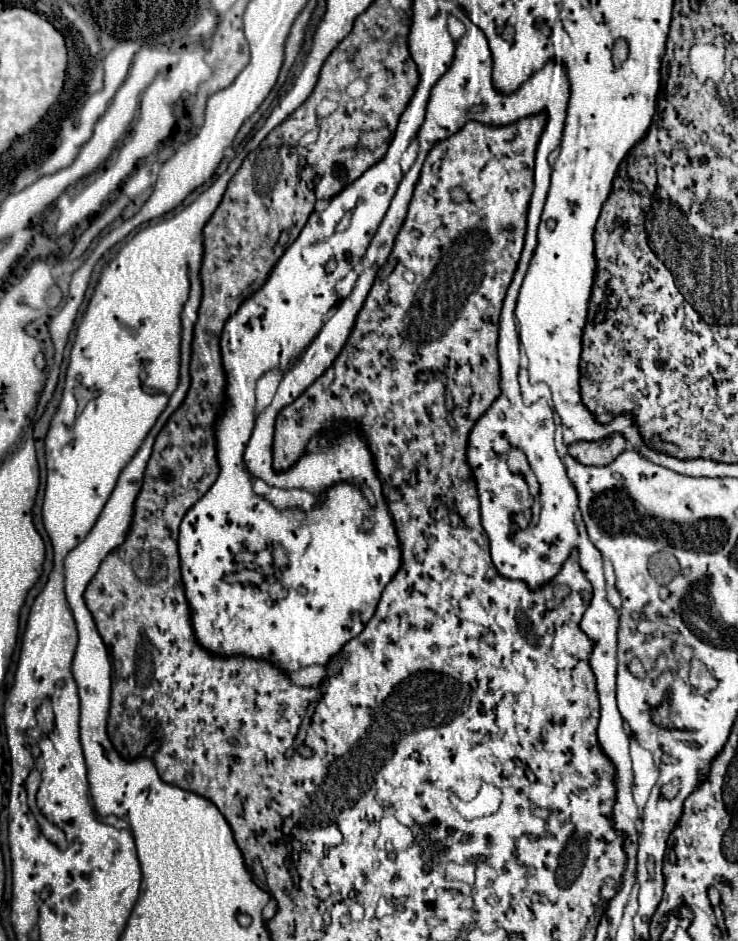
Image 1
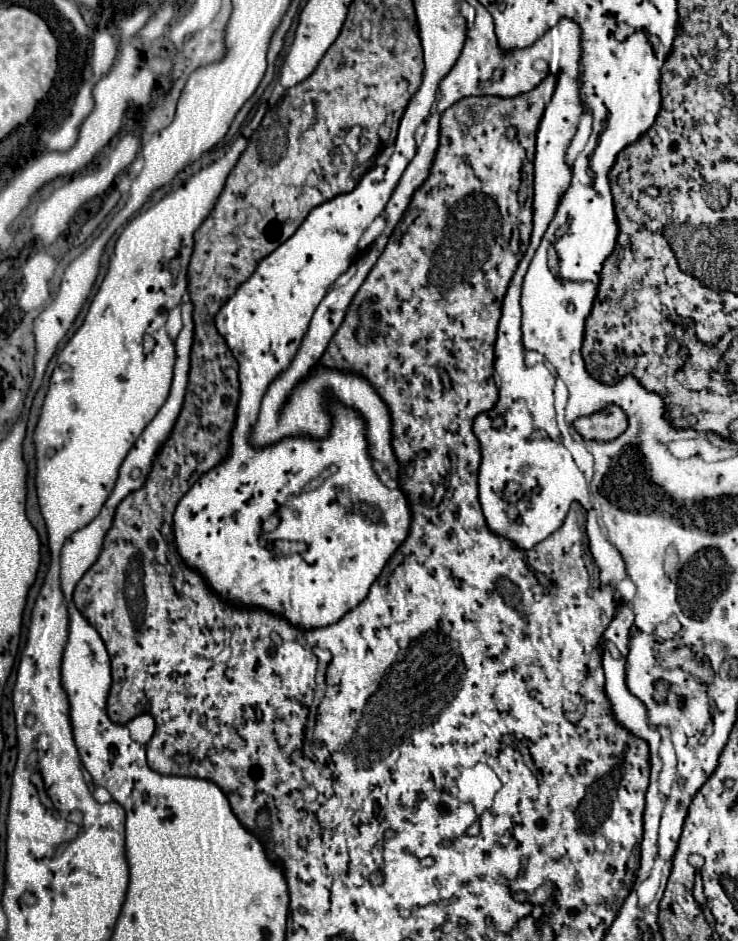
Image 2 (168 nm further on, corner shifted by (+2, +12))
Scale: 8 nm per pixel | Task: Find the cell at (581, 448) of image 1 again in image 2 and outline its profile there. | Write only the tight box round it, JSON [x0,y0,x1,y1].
[575,404,627,440]

